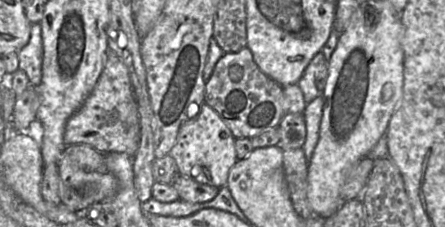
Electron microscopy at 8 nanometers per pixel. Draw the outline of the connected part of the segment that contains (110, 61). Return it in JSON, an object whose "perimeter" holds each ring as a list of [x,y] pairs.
{"perimeter":[[[108,49],[104,68],[95,87],[66,123],[64,142],[66,145],[88,144],[102,153],[118,152],[135,156],[140,141],[138,103],[129,70],[121,58],[113,50]]]}

